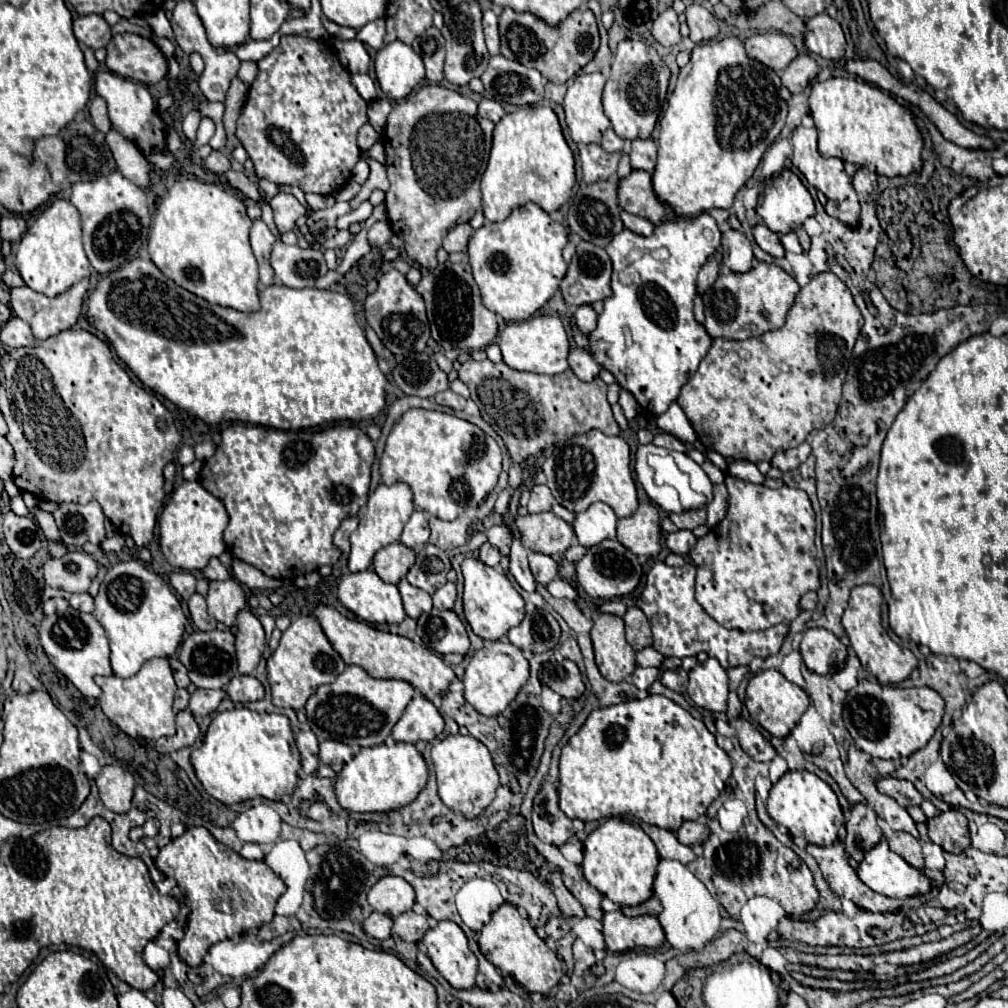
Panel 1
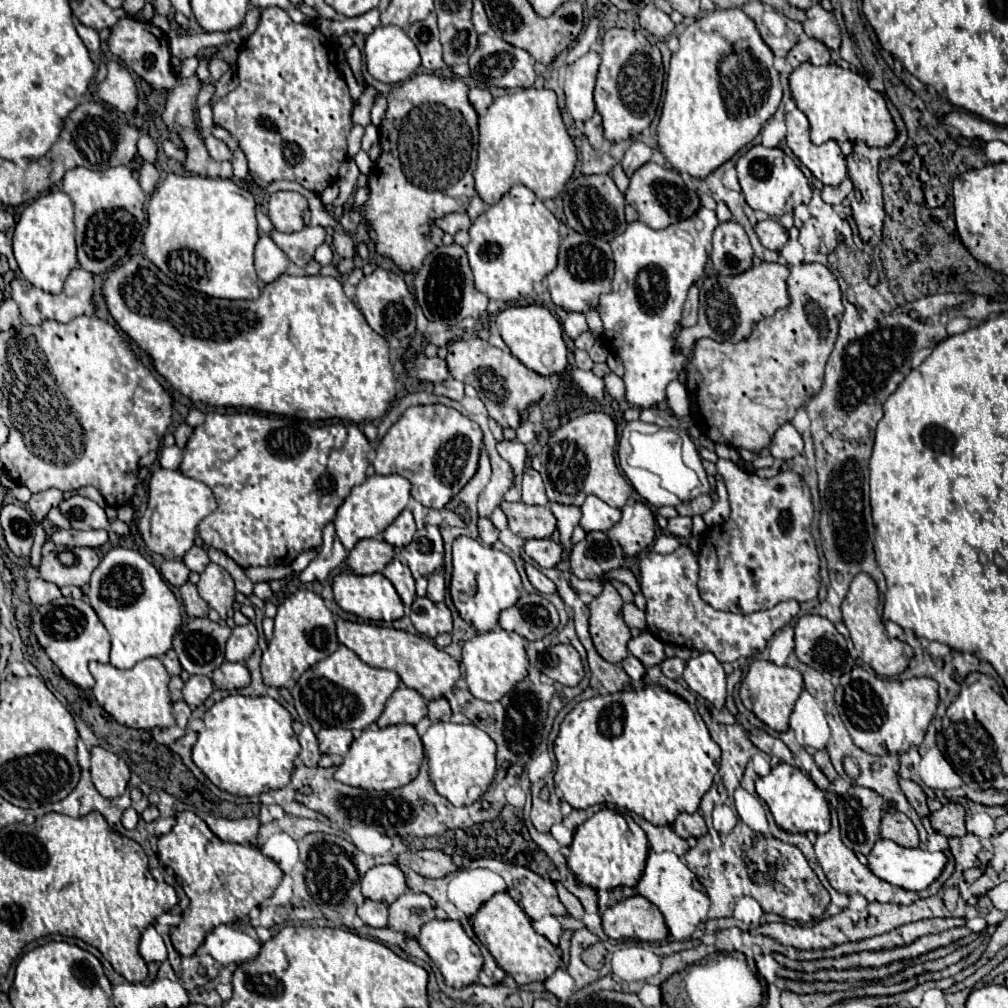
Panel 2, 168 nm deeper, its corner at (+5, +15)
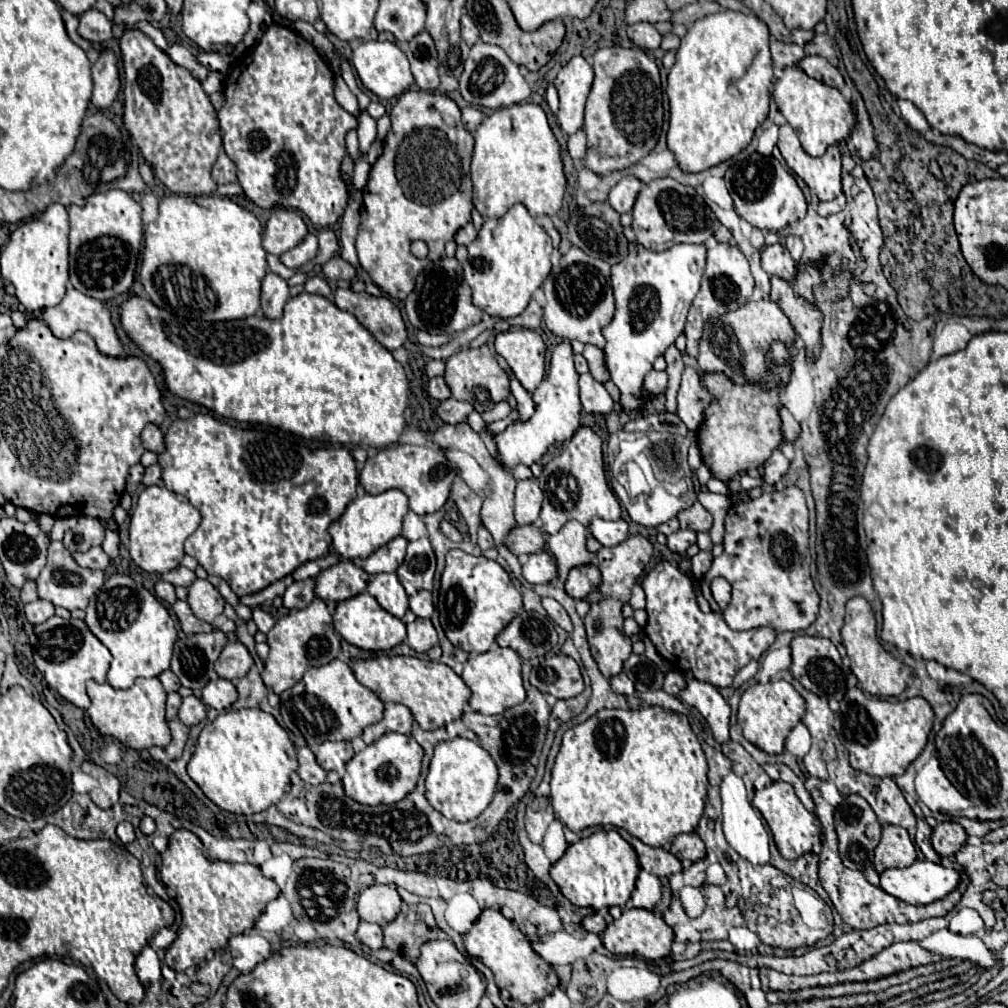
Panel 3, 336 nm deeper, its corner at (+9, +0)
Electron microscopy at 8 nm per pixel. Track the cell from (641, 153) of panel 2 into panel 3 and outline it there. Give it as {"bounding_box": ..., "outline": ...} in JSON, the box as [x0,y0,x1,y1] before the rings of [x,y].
{"bounding_box":[609,175,641,213],"outline":[[[627,175],[623,177],[611,191],[609,191],[609,203],[617,213],[629,213],[637,193],[641,191],[641,181],[635,175]]]}

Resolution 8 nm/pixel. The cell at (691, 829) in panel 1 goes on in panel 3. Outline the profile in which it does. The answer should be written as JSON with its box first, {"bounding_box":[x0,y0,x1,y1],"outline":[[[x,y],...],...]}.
{"bounding_box":[671,833,705,861],"outline":[[[683,833],[677,835],[671,843],[671,853],[677,859],[689,859],[689,861],[699,861],[705,857],[705,843],[699,839],[697,833]]]}

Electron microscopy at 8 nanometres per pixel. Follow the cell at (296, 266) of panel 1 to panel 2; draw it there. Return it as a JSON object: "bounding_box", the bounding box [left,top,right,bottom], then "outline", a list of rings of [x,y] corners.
{"bounding_box":[273,226,325,266],"outline":[[[305,226],[301,232],[283,234],[273,230],[273,242],[289,256],[289,260],[297,266],[305,266],[309,260],[313,260],[313,252],[319,244],[325,240],[325,228],[323,226]]]}

